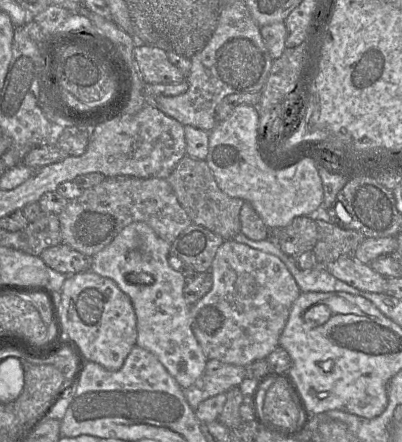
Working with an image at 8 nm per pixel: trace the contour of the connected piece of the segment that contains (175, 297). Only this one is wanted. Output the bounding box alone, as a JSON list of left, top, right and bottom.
[91,222,208,389]

